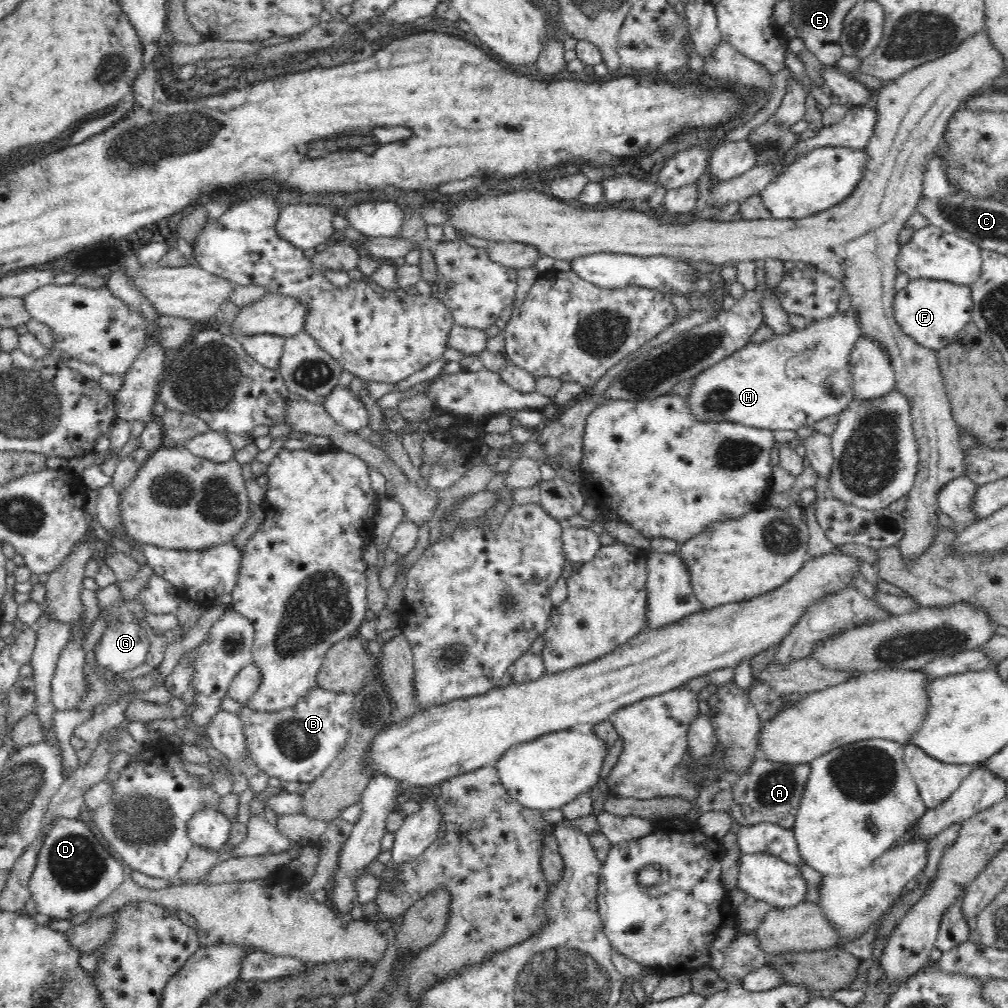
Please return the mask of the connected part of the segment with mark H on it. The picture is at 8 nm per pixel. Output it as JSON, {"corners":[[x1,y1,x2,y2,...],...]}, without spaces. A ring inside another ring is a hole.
{"corners":[[851,306,844,313,836,312,826,319,811,320,803,330,773,335,762,343,750,342,745,348,694,376,692,391,687,397,690,411,702,423,730,421,779,432,814,427,828,416,839,415,853,402,855,393,851,389,849,359,861,336,858,313]]}

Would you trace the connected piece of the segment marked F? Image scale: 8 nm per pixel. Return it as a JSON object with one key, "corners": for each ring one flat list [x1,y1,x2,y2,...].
{"corners":[[912,279,897,291,893,313,901,330,919,346,934,352,956,341,958,334,968,325,972,316,970,285,932,279]]}

